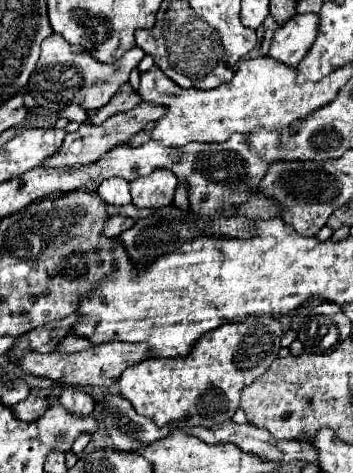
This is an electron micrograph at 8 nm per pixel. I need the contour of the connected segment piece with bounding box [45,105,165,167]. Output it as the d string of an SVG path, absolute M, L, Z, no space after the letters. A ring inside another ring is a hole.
M137 105L125 113L117 113L117 115L109 117L101 125L81 125L79 131L69 133L65 137L65 145L61 147L61 153L57 153L55 157L49 157L49 161L45 165L47 167L77 167L77 165L87 165L91 161L97 161L109 149L113 149L121 143L127 143L149 121L157 121L157 117L161 117L163 113L165 113L165 109L161 109L159 105Z

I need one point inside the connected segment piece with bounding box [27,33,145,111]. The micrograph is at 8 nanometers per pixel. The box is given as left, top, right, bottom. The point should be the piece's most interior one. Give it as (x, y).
(65, 74)

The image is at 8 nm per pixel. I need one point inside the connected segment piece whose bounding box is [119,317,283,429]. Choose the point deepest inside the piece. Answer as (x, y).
(202, 390)

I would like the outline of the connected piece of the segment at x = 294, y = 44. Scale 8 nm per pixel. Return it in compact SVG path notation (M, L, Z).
M317 13L291 17L275 31L267 55L279 63L297 67L297 61L309 51L313 37L317 37Z

